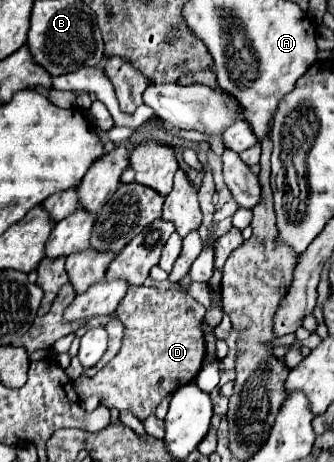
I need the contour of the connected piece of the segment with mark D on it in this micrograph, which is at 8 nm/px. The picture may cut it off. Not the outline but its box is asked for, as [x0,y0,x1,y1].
[74,285,206,421]

